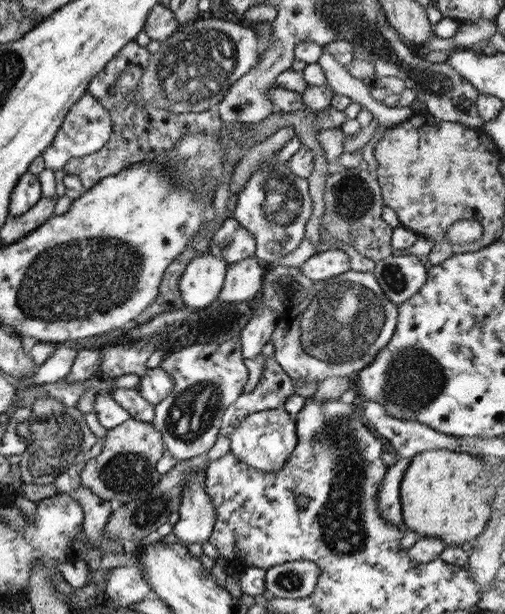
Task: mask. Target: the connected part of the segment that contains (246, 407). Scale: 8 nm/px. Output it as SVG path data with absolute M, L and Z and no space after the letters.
M264 358L260 361L261 376L252 391L240 393L222 413L219 432L227 438L244 417L263 410L282 408L286 398L294 394L292 378L275 359Z

